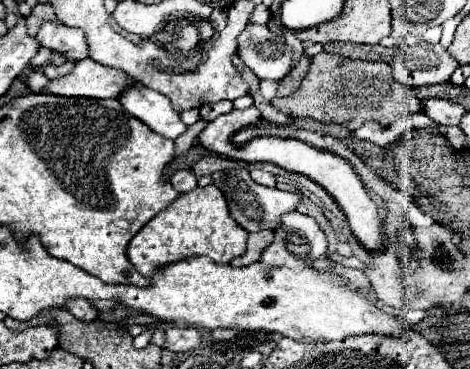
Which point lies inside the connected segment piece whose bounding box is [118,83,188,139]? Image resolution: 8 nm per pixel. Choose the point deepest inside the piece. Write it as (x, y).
(149, 106)

